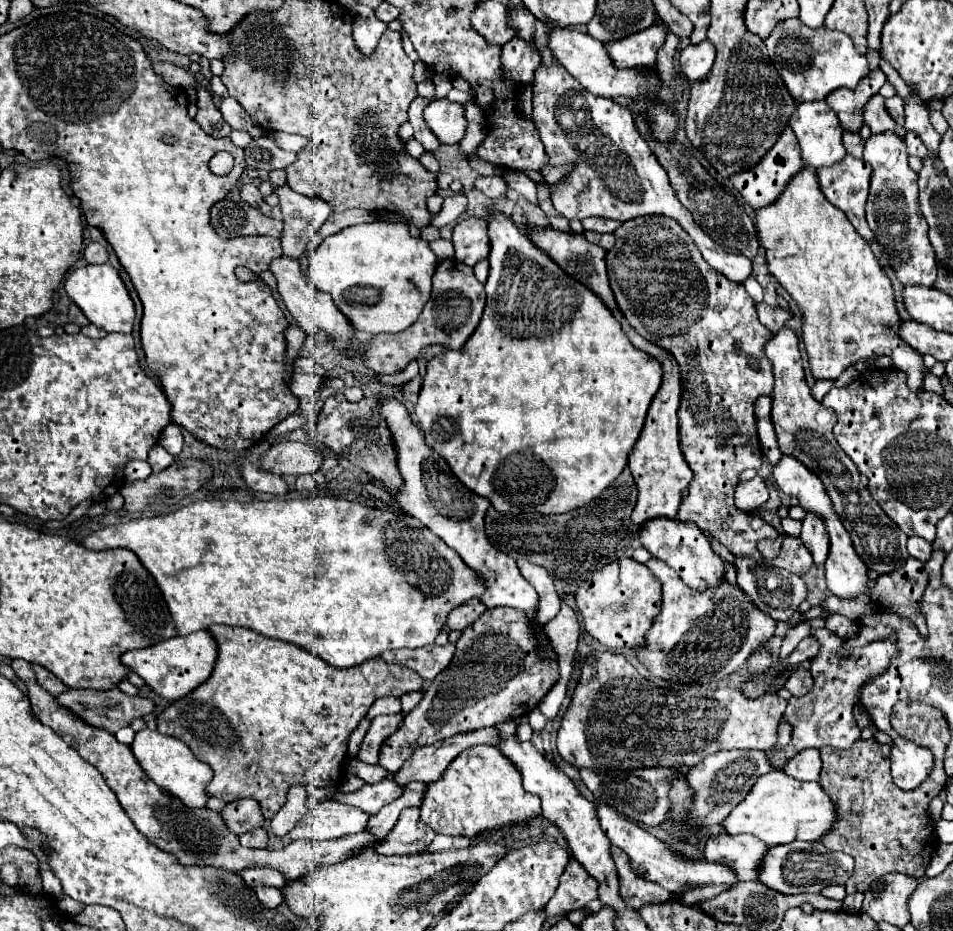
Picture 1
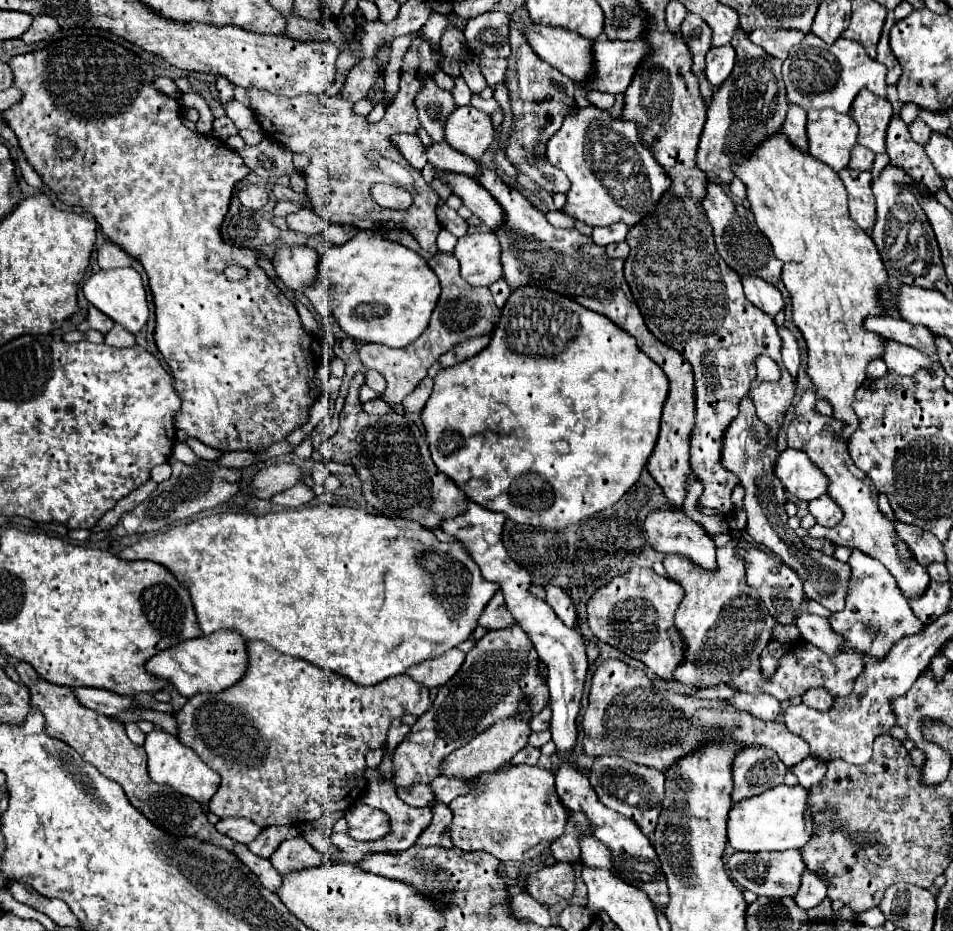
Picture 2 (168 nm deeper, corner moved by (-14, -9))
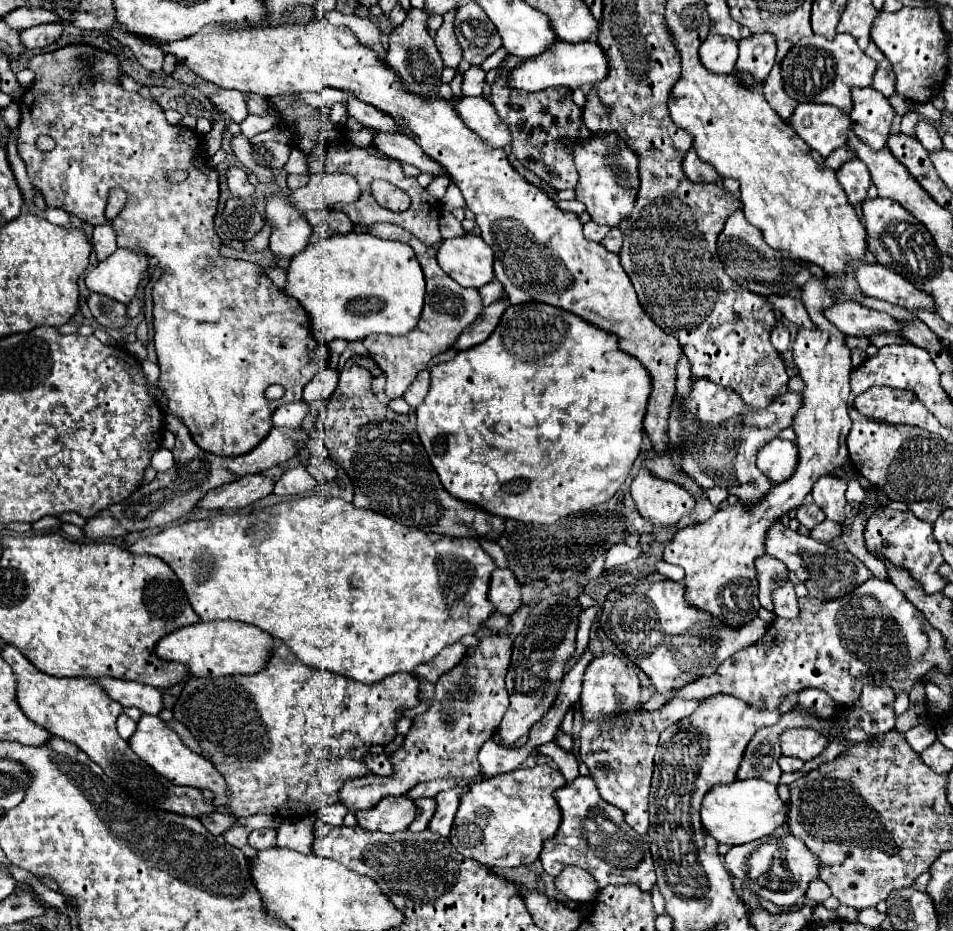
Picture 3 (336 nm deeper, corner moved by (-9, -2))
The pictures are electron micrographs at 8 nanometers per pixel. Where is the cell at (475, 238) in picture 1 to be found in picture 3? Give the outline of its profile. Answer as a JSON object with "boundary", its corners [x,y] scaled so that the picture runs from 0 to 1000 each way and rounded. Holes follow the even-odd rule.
{"boundary":[[[498,250],[467,257],[459,270],[459,280],[484,308],[503,310],[517,302],[517,270]]]}

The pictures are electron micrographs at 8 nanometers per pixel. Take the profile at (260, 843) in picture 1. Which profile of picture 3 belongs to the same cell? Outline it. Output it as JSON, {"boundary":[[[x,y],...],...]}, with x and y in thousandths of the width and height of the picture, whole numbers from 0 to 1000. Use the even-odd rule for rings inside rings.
{"boundary":[[[270,890],[261,897],[261,908],[268,910],[270,914],[280,912],[280,910],[289,910],[291,905],[291,893],[289,890]]]}

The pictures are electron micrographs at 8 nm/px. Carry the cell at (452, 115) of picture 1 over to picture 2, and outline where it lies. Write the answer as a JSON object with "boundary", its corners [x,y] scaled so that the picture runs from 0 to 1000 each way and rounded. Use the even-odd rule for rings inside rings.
{"boundary":[[[485,114],[468,127],[466,148],[476,161],[502,172],[518,153],[518,137],[512,122]]]}

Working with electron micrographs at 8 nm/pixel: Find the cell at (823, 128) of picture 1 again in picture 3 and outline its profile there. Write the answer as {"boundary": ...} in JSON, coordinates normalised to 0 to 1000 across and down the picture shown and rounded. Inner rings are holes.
{"boundary":[[[838,111],[832,119],[828,134],[834,143],[861,169],[880,160],[889,151],[891,124],[872,115],[857,111]]]}

